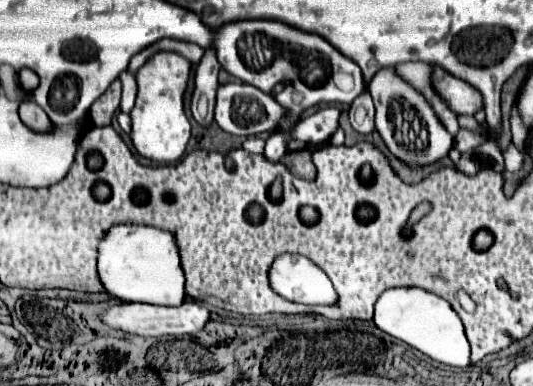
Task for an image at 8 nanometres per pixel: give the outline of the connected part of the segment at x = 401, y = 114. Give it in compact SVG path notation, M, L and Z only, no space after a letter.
M385 67L376 73L368 88L375 106L374 120L377 131L381 133L387 149L409 165L427 165L439 161L449 153L451 147L455 147L459 153L467 153L488 140L488 133L469 131L463 127L453 139L433 111L433 107L429 105L429 101L423 97L423 93L419 93L409 81L405 81L393 67Z

